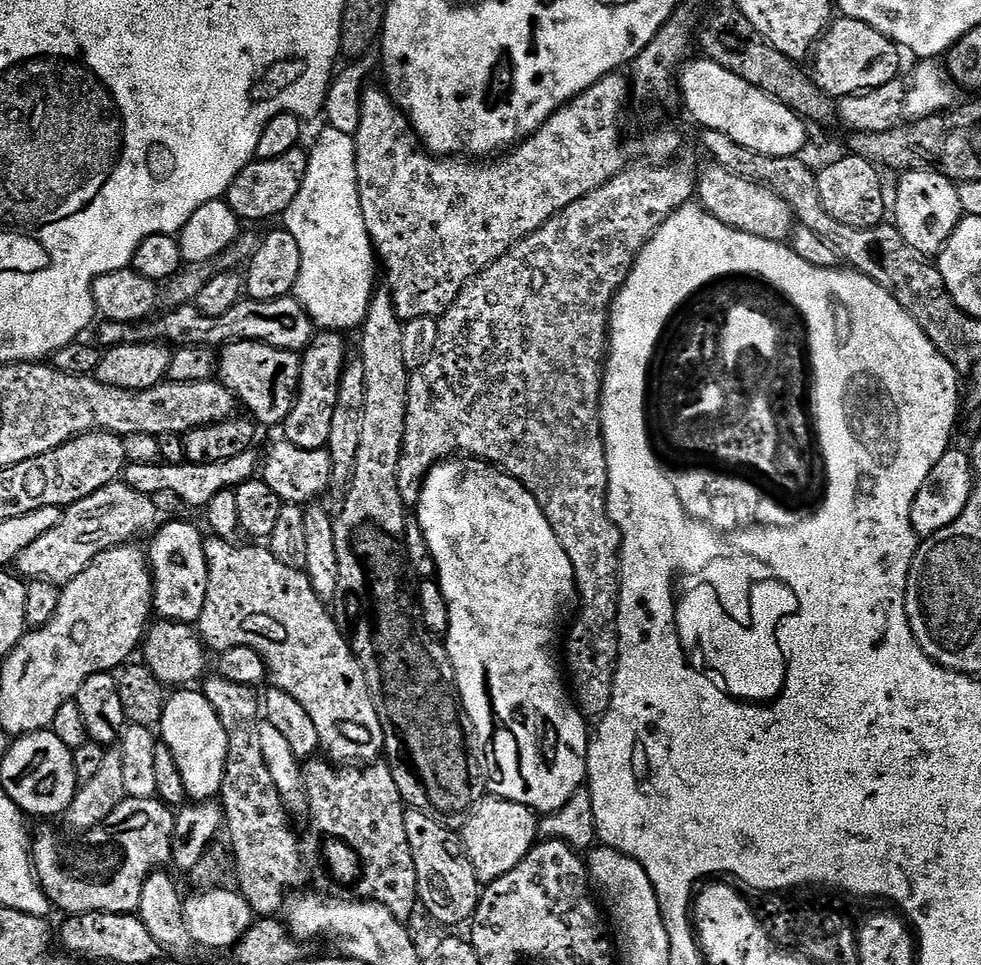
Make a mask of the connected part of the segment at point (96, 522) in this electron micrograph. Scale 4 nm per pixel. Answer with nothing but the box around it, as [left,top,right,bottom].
[14,482,161,585]

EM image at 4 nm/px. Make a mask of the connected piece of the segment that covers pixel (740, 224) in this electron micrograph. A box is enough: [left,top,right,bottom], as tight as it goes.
[696,162,794,242]

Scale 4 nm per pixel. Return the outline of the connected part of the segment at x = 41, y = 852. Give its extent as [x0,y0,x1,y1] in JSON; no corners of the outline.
[30,796,175,916]

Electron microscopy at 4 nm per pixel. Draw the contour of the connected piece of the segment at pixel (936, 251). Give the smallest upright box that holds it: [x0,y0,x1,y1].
[894,170,962,258]

